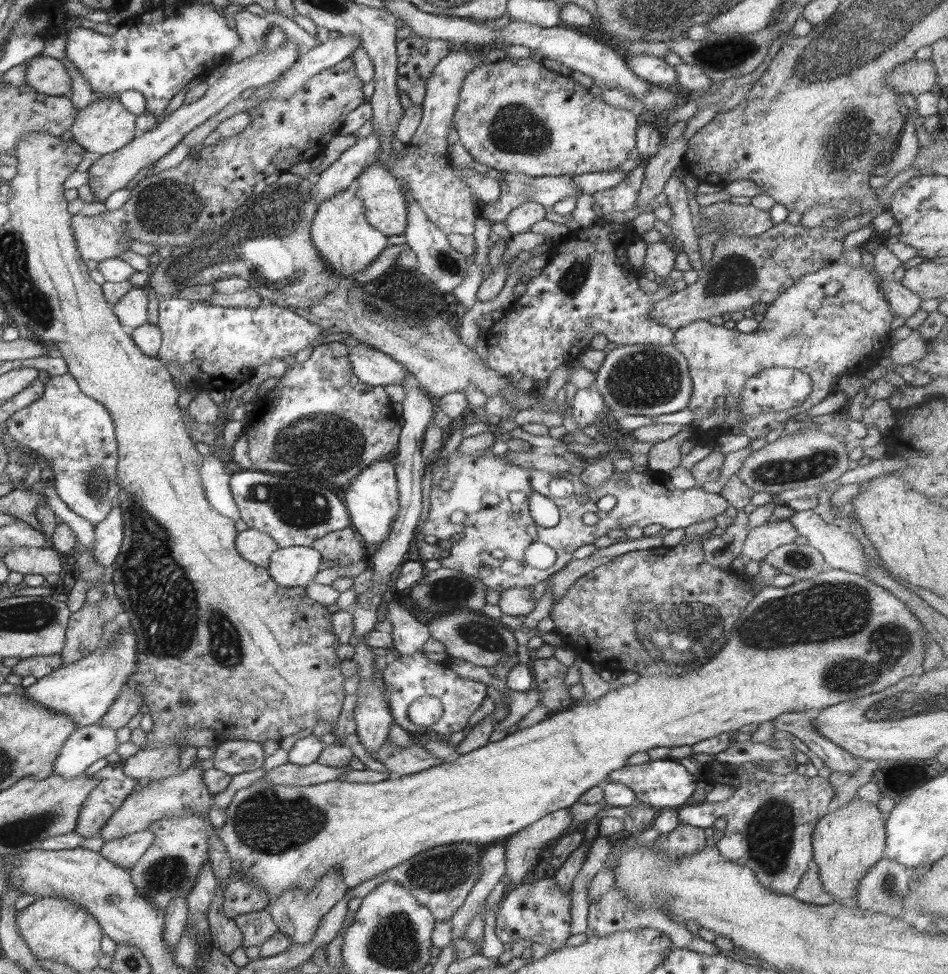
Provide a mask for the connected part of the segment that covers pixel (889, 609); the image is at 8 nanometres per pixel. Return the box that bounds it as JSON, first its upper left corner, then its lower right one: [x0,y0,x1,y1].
[217,567,930,901]

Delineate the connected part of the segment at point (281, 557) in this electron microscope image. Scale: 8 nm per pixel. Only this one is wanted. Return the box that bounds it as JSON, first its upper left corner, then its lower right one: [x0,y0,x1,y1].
[267,546,322,588]

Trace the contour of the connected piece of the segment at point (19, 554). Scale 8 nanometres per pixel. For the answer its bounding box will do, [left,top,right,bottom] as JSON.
[2,545,62,577]

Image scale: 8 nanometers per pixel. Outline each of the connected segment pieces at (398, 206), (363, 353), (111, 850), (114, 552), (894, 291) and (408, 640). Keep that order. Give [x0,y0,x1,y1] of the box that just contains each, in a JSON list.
[[356,163,408,236],[348,344,408,386],[99,830,154,869],[92,507,126,568],[881,278,922,318],[385,597,431,656]]

